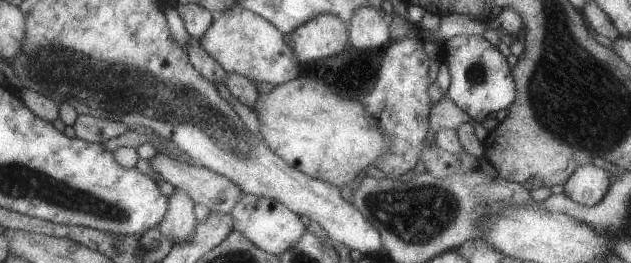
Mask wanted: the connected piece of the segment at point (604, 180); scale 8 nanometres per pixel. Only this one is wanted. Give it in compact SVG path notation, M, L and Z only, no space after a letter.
M592 163L581 165L565 183L564 193L579 205L599 205L611 187L615 172L599 168Z

